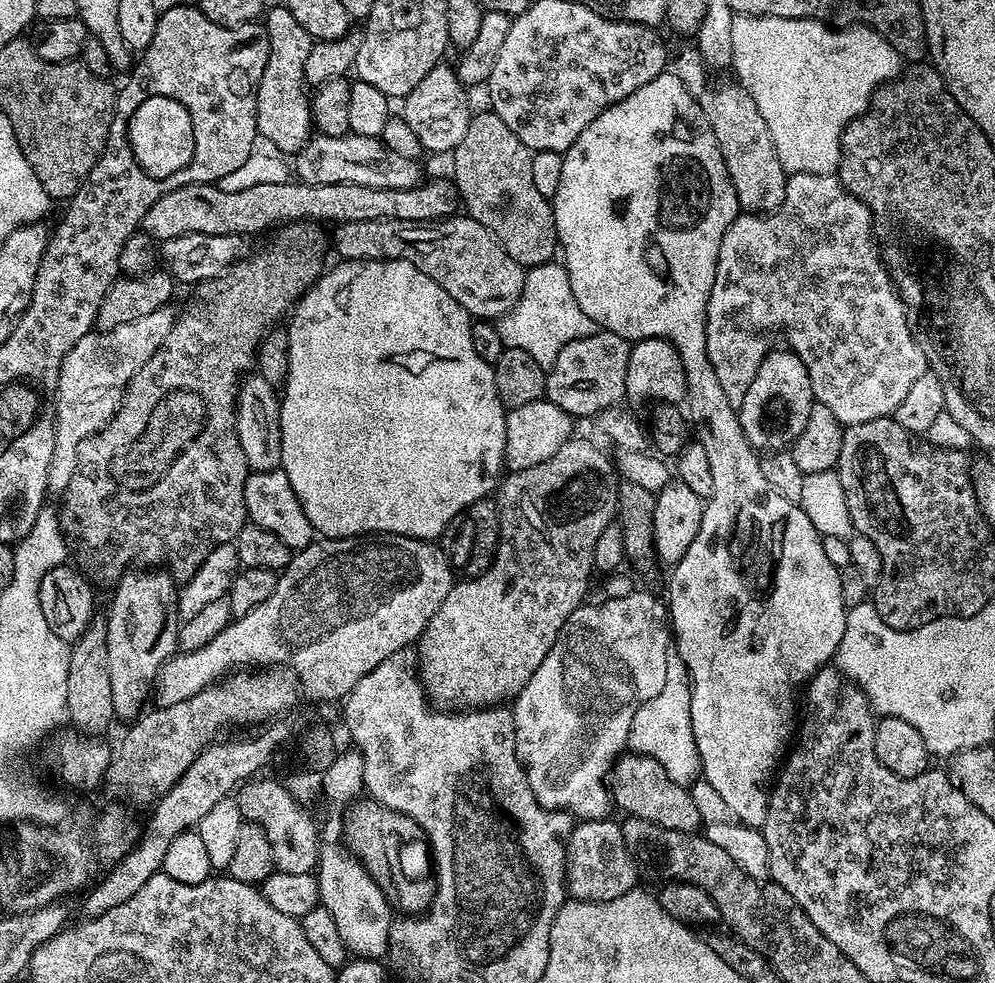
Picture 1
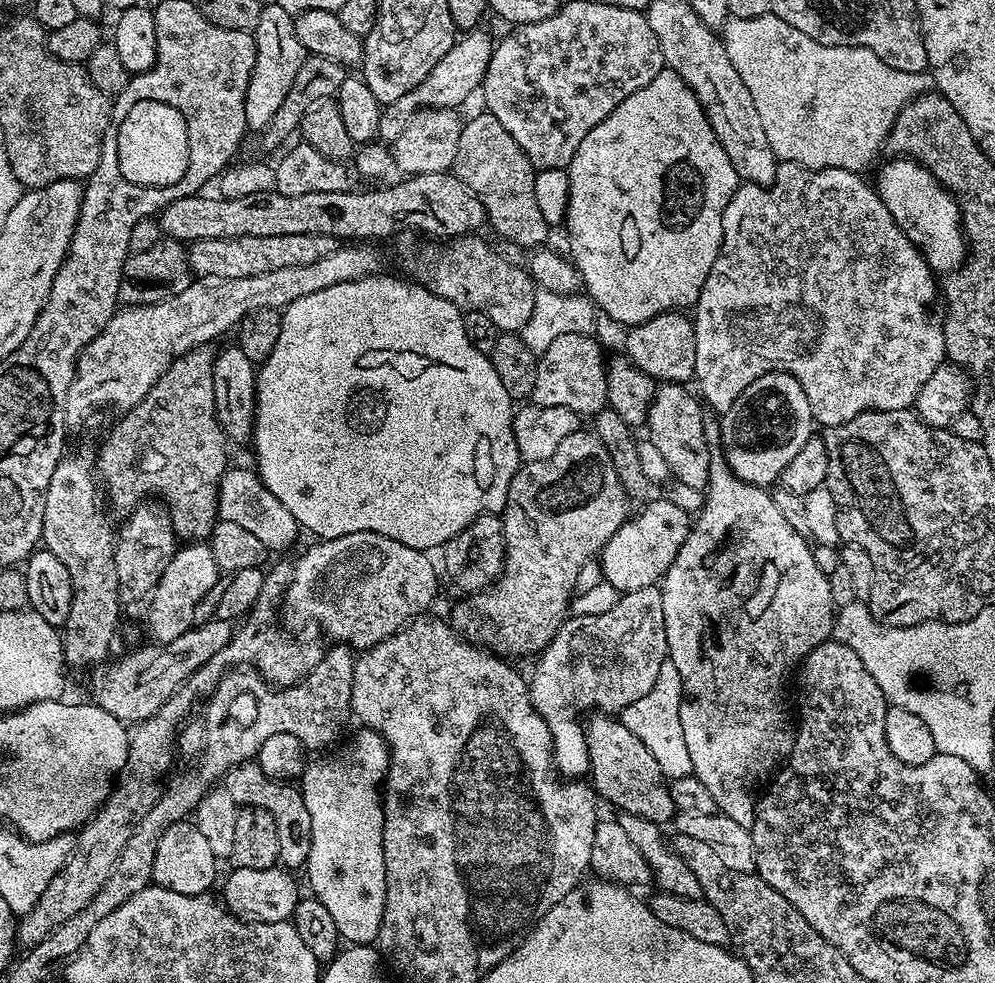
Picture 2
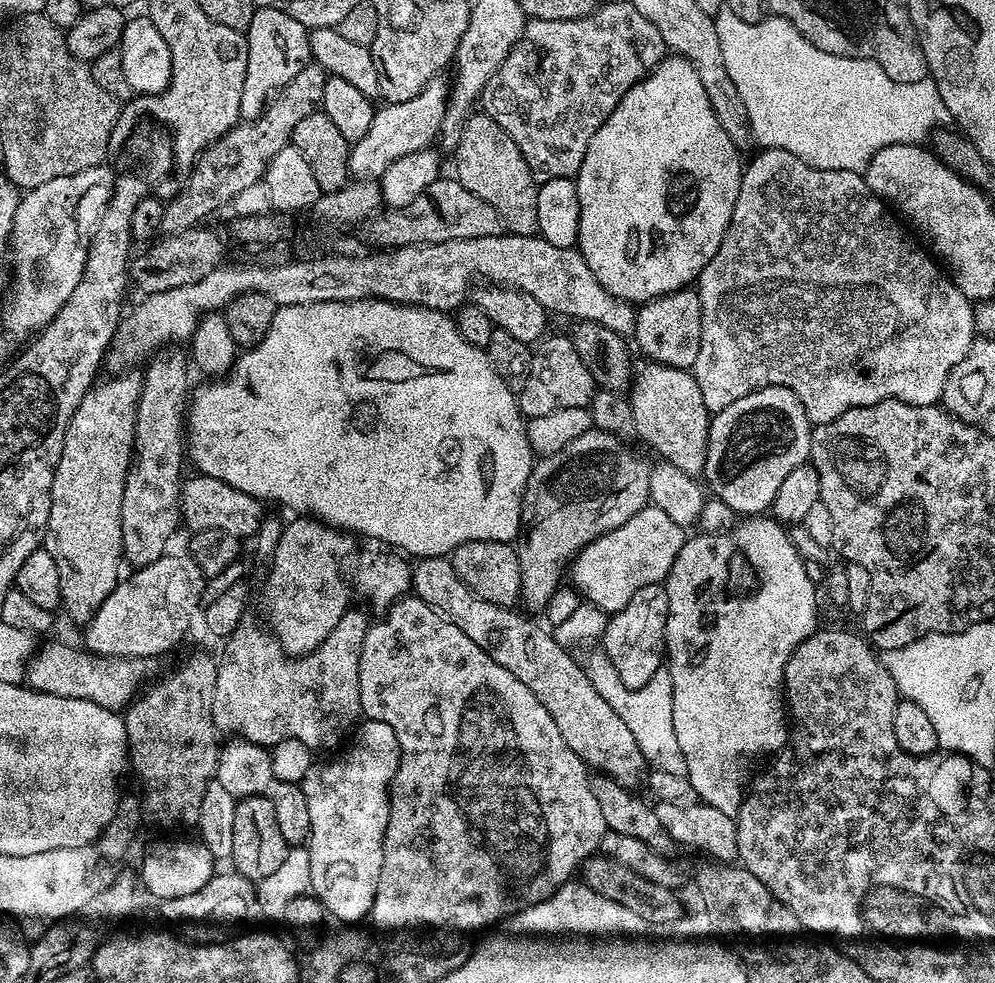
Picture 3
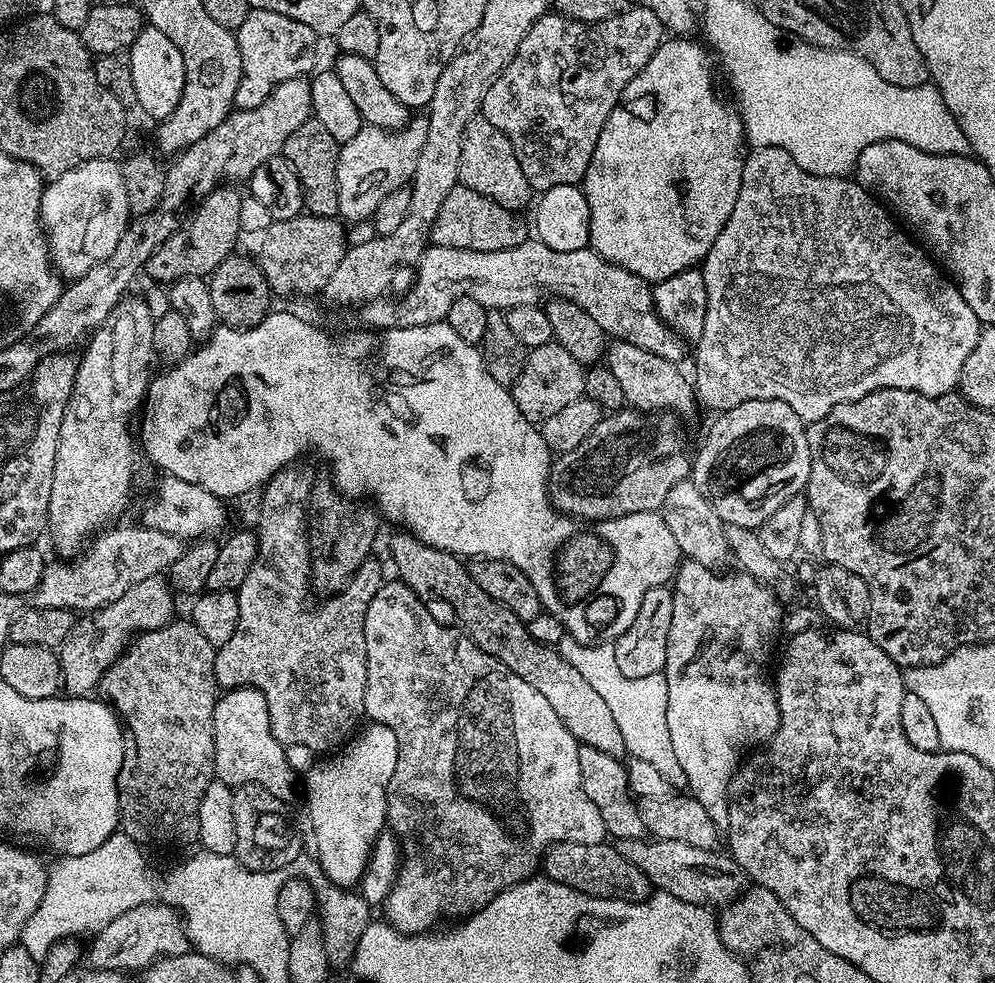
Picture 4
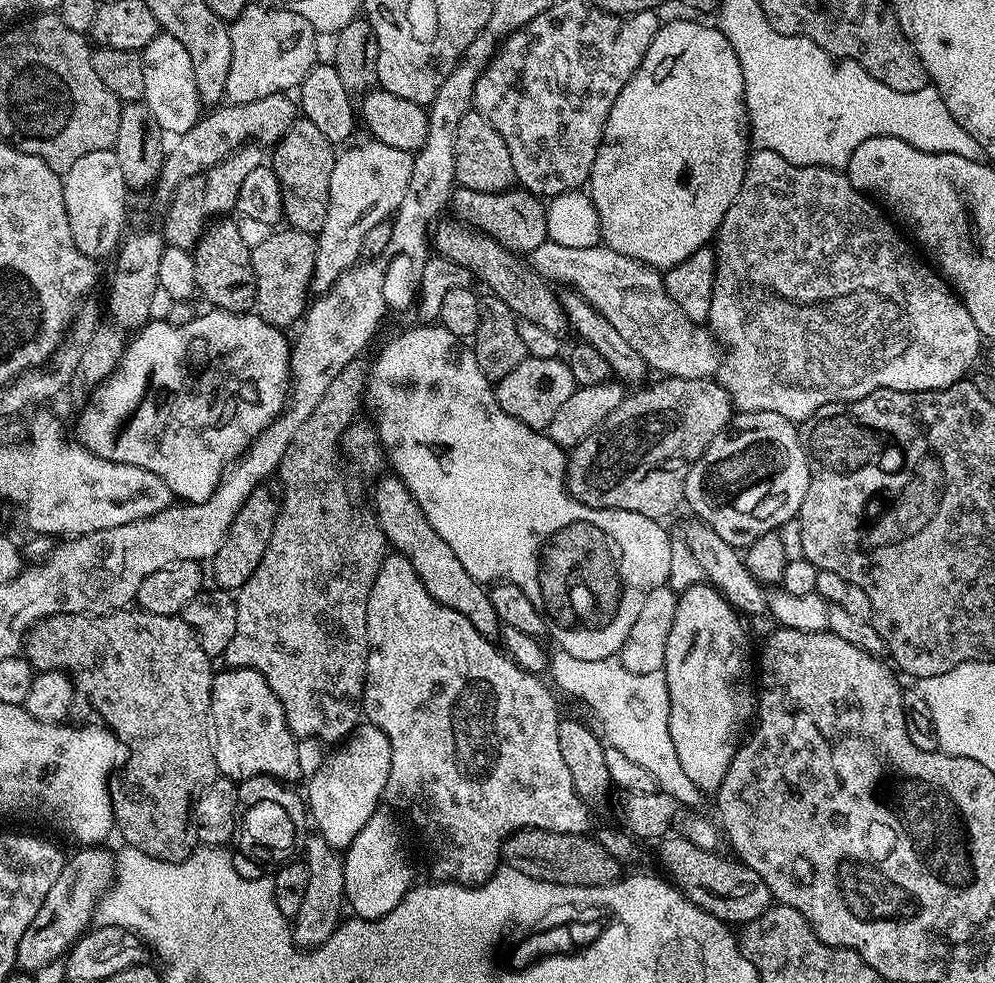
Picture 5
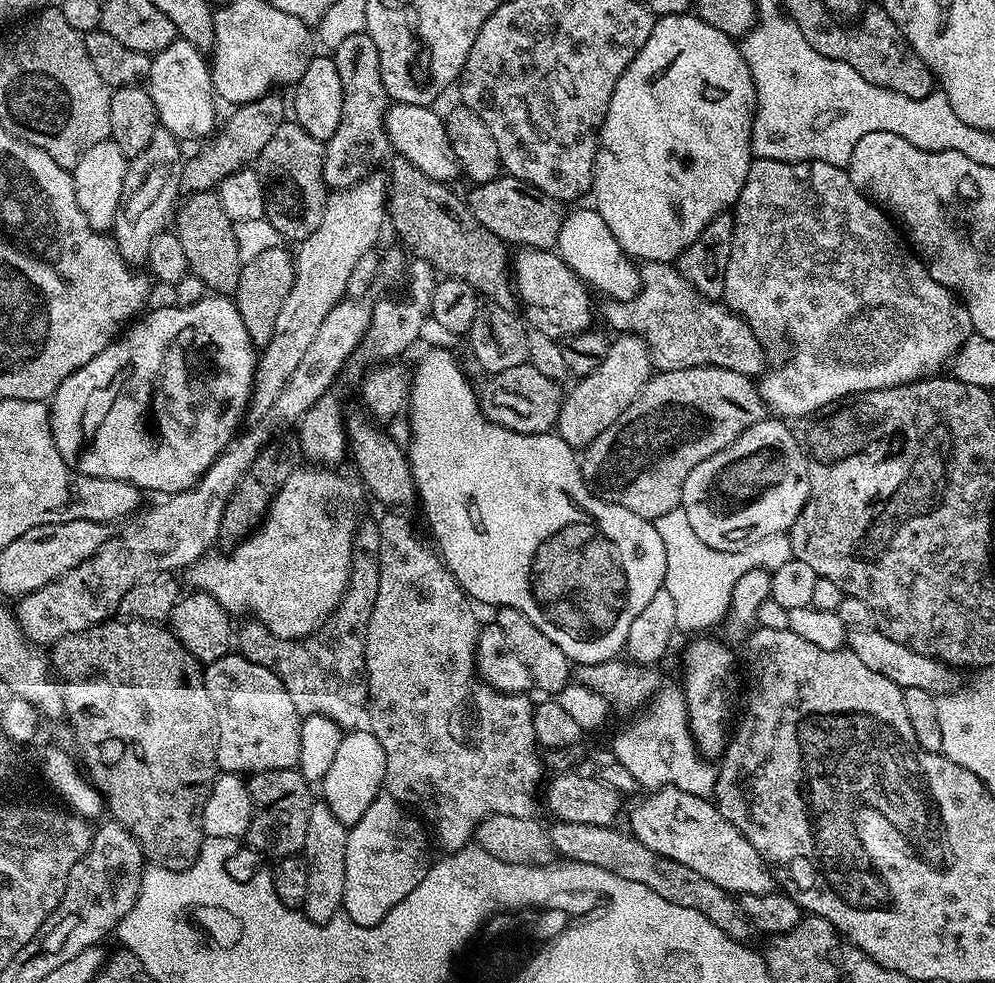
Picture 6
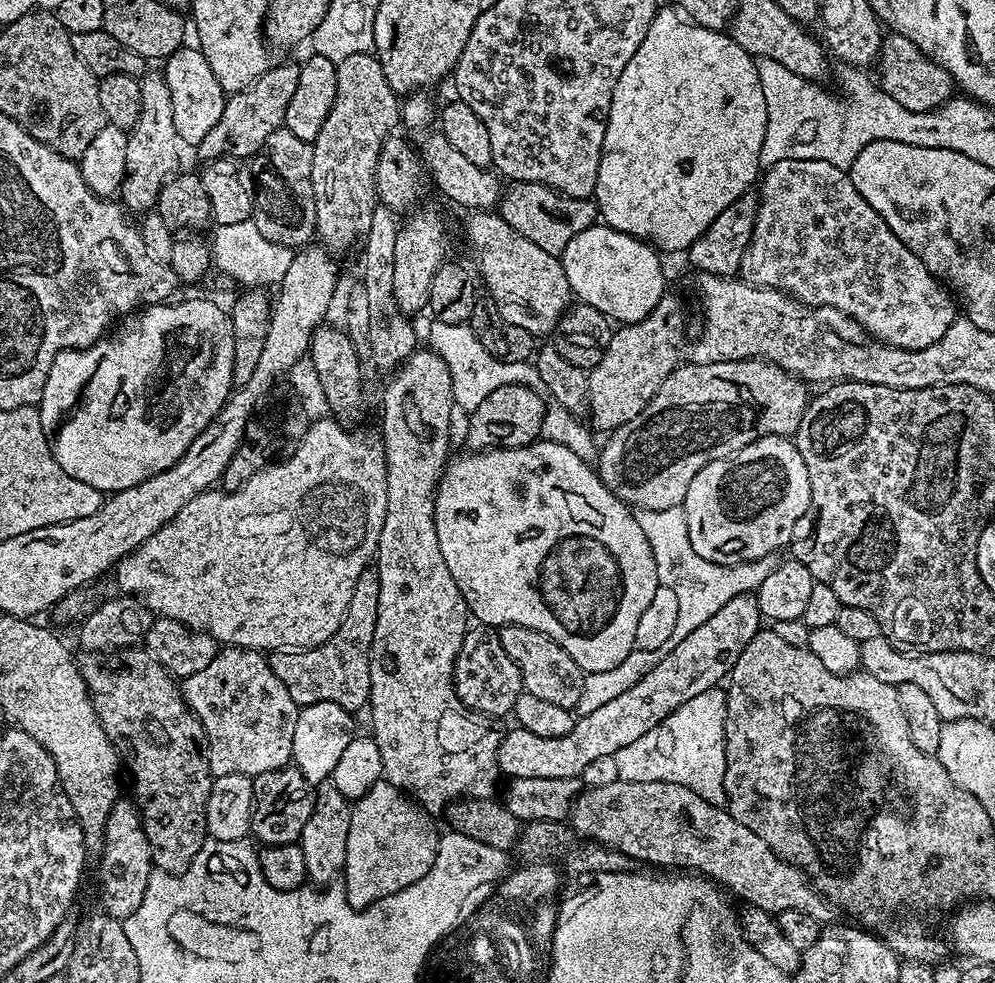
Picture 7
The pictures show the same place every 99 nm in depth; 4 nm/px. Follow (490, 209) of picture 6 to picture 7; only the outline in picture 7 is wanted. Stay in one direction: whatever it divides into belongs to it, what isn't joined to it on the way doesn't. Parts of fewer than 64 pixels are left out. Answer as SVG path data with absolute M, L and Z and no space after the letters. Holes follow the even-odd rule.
M512 182L503 189L498 205L498 214L522 238L530 238L534 246L542 246L546 254L560 256L566 246L570 246L570 238L582 234L582 230L593 227L598 220L598 209L595 199L570 198L561 196L545 184L525 184Z

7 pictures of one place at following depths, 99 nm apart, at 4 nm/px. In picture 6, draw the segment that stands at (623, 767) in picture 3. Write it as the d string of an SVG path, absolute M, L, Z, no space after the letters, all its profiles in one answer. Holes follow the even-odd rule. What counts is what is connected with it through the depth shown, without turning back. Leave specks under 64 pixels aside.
M349 411L346 416L346 431L350 445L350 456L356 459L355 471L358 479L364 485L367 495L381 500L388 510L408 510L411 504L418 500L416 483L408 465L408 458L403 447L400 448L375 424L371 415L363 411Z

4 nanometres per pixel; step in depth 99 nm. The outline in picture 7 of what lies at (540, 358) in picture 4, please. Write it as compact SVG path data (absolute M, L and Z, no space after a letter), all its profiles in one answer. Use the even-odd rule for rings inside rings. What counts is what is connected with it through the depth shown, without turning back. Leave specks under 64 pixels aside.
M525 384L498 386L498 390L494 390L494 394L486 394L486 398L482 398L482 402L467 417L467 447L472 450L522 448L533 443L540 436L545 407L545 397L537 389L527 388Z

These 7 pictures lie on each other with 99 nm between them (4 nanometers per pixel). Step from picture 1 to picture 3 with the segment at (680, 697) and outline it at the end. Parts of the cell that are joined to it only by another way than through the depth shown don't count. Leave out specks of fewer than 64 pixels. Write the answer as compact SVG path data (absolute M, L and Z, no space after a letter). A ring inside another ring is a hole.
M603 652L584 658L582 663L591 685L613 707L618 718L629 727L645 763L655 770L666 770L670 774L679 776L685 775L682 750L678 750L678 738L674 738L674 718L668 709L667 701L651 700L648 697L649 691L645 688L626 687L617 668Z

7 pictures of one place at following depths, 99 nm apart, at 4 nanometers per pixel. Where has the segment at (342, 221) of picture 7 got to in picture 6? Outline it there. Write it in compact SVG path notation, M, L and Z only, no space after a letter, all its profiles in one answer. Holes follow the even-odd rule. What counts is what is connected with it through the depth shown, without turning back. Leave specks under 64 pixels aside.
M367 31L351 34L346 38L334 50L334 59L338 66L338 75L342 77L342 119L338 121L338 130L334 130L334 138L330 138L324 144L324 183L329 189L343 190L364 179L379 165L376 163L384 155L389 155L390 145L384 129L384 115L388 109L390 97L382 82L378 46L374 46L374 38L370 38Z

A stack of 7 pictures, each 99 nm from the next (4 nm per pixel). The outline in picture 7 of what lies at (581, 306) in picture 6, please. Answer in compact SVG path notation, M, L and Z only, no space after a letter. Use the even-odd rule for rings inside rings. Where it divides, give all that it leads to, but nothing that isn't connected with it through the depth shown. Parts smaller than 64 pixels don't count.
M476 210L464 224L464 232L468 235L468 244L472 247L472 256L476 259L475 271L479 279L488 287L487 295L493 304L498 306L498 314L506 318L506 322L514 322L514 326L522 326L533 338L547 337L555 332L560 320L560 313L566 311L573 303L572 287L566 278L564 262L560 256L546 254L542 246L534 246L530 238L522 238L518 230L506 226L502 217L492 210Z

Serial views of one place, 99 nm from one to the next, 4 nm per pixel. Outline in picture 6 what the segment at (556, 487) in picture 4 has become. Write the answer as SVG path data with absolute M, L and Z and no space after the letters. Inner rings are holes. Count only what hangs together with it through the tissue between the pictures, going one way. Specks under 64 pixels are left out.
M706 366L687 368L686 370L670 370L669 372L657 371L646 382L642 394L638 394L638 398L634 402L630 402L630 406L626 406L626 410L618 418L618 422L614 422L614 426L606 426L606 430L602 430L602 434L598 434L598 438L594 438L594 442L590 442L588 447L583 449L580 469L589 488L608 504L617 504L626 510L634 510L634 514L655 522L662 514L670 514L670 510L681 507L680 499L684 483L686 478L690 478L690 470L694 470L694 466L698 466L698 462L706 462L706 458L718 454L718 450L726 450L726 446L730 446L730 442L734 442L734 438L738 438L738 434L742 434L747 428L754 426L759 420L765 419L765 416L764 399L760 397L757 381L753 377L743 376L734 370L707 368Z

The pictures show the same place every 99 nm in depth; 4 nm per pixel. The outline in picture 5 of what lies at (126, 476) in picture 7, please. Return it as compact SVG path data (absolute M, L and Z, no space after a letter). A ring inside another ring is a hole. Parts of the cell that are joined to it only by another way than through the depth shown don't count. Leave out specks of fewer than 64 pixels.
M220 308L207 311L196 314L186 325L171 325L165 318L149 319L148 323L129 339L128 346L124 349L124 357L120 359L120 364L112 371L112 375L91 393L92 401L81 410L80 425L76 428L77 434L80 435L79 443L93 456L113 460L119 464L142 466L142 470L158 474L158 478L166 482L173 497L192 504L202 503L211 498L228 465L235 463L251 446L255 437L275 422L277 415L284 411L292 378L292 371L289 368L290 340L284 337L287 335L281 329L270 326L261 316L251 311L224 312Z

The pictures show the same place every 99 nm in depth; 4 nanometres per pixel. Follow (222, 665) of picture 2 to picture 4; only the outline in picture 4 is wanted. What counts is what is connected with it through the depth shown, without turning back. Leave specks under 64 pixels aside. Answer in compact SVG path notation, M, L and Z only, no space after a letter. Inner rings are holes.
M324 468L320 472L318 470L312 479L306 506L309 513L315 516L314 529L309 537L312 558L310 580L315 589L317 587L324 592L322 594L335 594L341 588L347 587L357 569L371 557L382 518L374 504L342 498L332 480L331 471ZM316 514L318 514L317 518Z

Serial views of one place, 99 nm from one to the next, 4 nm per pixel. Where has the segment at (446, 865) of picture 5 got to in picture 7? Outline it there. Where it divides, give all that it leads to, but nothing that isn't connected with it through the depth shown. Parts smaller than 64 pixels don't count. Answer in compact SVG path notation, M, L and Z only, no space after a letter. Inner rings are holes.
M417 350L406 358L399 368L395 369L392 381L384 388L384 413L380 416L379 435L384 445L384 461L388 463L386 474L386 522L382 522L382 534L376 547L374 557L374 571L380 579L378 590L378 622L374 622L374 642L370 650L370 694L367 707L372 708L372 729L370 735L378 746L378 754L382 754L382 776L389 784L392 784L401 792L415 800L425 812L429 814L443 813L454 800L461 798L492 798L497 795L498 785L502 780L502 773L498 766L498 746L501 733L491 728L489 721L479 712L469 711L464 707L453 688L453 664L458 658L458 652L462 648L463 636L470 627L470 613L468 604L462 598L462 590L458 590L458 582L454 582L454 574L446 567L446 558L442 558L442 549L438 547L438 534L434 522L434 506L436 505L436 486L444 466L450 458L448 443L452 440L452 383L450 382L450 370L446 370L446 362L438 353L431 350Z

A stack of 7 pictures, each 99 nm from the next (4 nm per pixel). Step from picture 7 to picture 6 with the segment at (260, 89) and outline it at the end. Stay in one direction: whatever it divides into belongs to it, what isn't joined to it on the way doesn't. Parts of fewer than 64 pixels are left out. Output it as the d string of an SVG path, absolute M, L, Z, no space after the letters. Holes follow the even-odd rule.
M269 94L231 109L232 117L225 124L223 121L219 125L215 135L203 145L205 148L197 156L189 155L185 159L182 170L182 188L185 193L219 189L220 183L230 174L234 174L240 168L249 167L260 157L262 150L266 150L266 142L274 138L274 130L278 130L278 126L286 120L285 97L283 100L276 95Z

